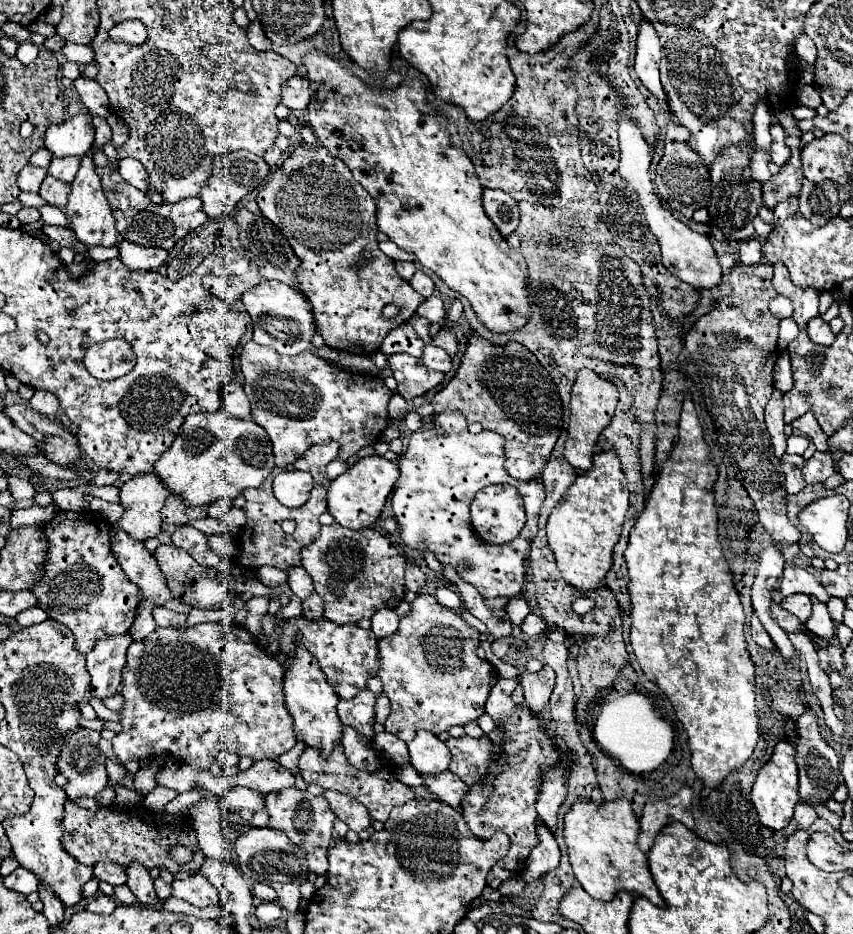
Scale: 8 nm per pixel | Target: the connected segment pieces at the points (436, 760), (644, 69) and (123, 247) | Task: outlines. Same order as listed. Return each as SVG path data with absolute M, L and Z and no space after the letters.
M419 730L407 746L411 764L419 774L439 774L449 768L451 752L435 734Z
M643 20L639 28L639 38L637 38L637 56L635 56L635 72L641 80L641 84L661 102L667 102L665 90L659 80L659 60L661 60L661 50L659 50L659 38L655 28Z
M123 240L119 246L119 258L125 266L129 266L131 270L157 270L159 266L167 264L169 252L161 250L161 248L145 248L133 242Z

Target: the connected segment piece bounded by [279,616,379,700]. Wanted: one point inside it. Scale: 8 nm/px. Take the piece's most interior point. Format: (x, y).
(348, 656)

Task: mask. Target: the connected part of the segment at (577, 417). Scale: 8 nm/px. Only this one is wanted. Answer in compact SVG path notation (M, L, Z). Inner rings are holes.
M583 368L577 374L577 380L573 384L573 392L571 392L571 424L569 424L569 438L565 444L565 454L567 460L573 468L577 470L589 470L592 466L593 446L599 438L599 434L603 432L603 428L609 426L615 406L619 400L619 392L617 386L611 382L603 382L603 378L599 378L593 370Z

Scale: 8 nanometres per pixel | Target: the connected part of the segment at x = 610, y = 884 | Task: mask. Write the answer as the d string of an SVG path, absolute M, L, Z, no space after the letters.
M581 800L577 802L569 814L565 814L565 842L569 848L569 860L573 872L583 886L583 890L597 900L613 900L619 890L633 892L635 896L643 896L655 906L665 906L651 872L647 856L637 848L639 822L633 816L631 804L621 800L603 802L601 806Z

